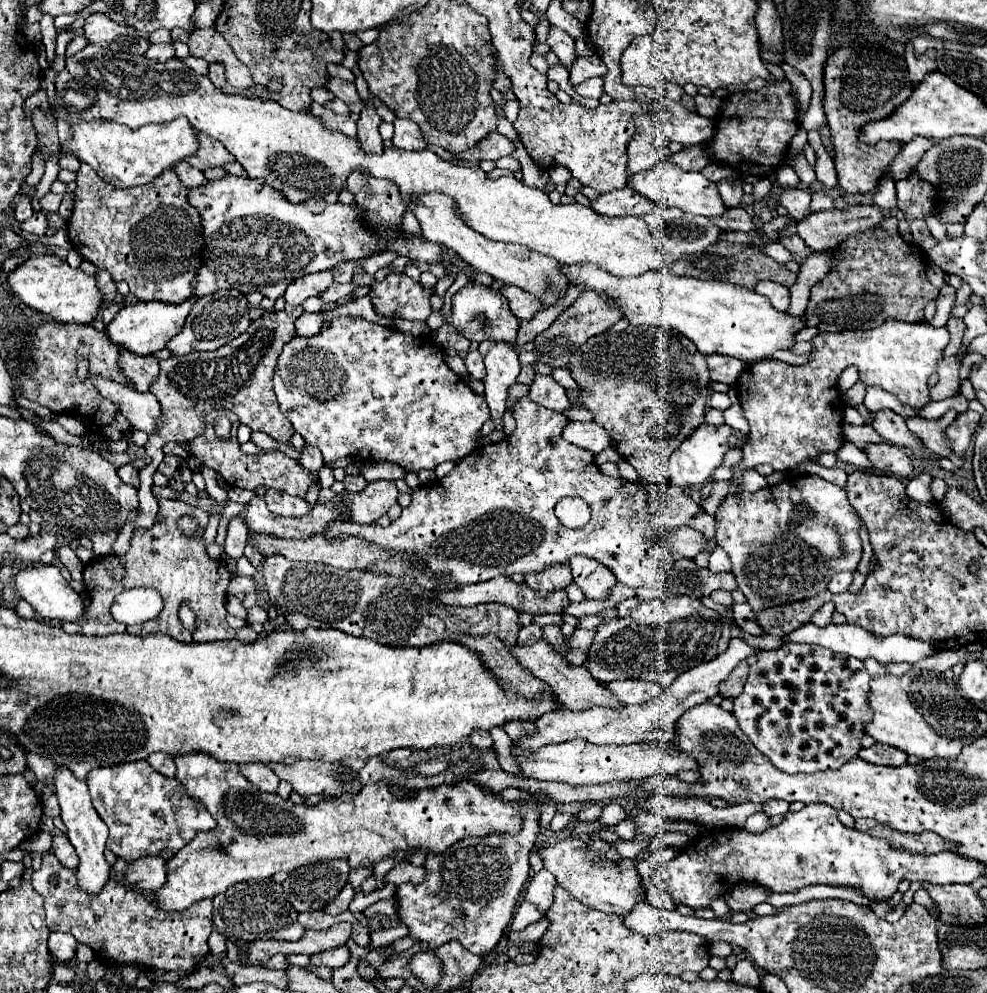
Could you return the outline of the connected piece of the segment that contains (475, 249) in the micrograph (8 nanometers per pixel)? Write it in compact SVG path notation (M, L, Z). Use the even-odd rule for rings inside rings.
M441 193L421 195L421 203L417 203L417 211L413 211L413 215L421 223L421 231L423 231L425 239L441 243L447 249L453 249L475 271L489 273L493 279L501 279L507 285L517 285L537 297L541 297L545 307L549 307L557 299L565 297L565 293L569 289L569 281L559 271L557 259L545 257L541 253L535 253L535 251L515 245L515 243L499 243L499 241L491 241L491 239L479 235L465 223L465 219L461 219L461 215L457 215L457 207L453 207L453 199L449 199L449 195L441 195Z

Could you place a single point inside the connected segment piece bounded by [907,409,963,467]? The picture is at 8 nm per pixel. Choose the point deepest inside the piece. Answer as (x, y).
(931, 432)

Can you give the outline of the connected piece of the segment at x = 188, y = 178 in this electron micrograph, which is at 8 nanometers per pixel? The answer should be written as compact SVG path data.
M187 161L185 163L177 163L177 167L173 167L173 171L177 173L177 177L181 179L181 183L185 187L201 187L201 183L205 183L205 175L201 171L197 171L195 167L191 167Z

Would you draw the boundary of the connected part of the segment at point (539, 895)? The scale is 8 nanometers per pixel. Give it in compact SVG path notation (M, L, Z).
M541 869L541 871L535 873L529 883L529 887L525 889L525 901L535 905L543 915L547 913L547 909L553 905L553 889L555 889L557 881L555 877Z

